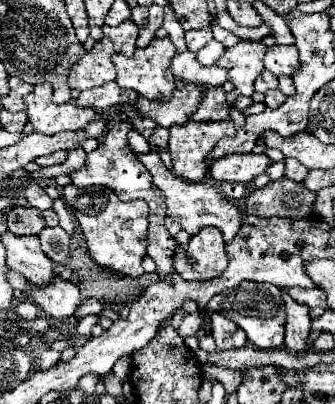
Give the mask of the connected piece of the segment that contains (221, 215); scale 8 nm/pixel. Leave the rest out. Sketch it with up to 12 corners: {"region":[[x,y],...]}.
{"region":[[156,151],[138,155],[166,197],[166,213],[196,235],[232,241],[242,211],[210,183],[170,173]]}

